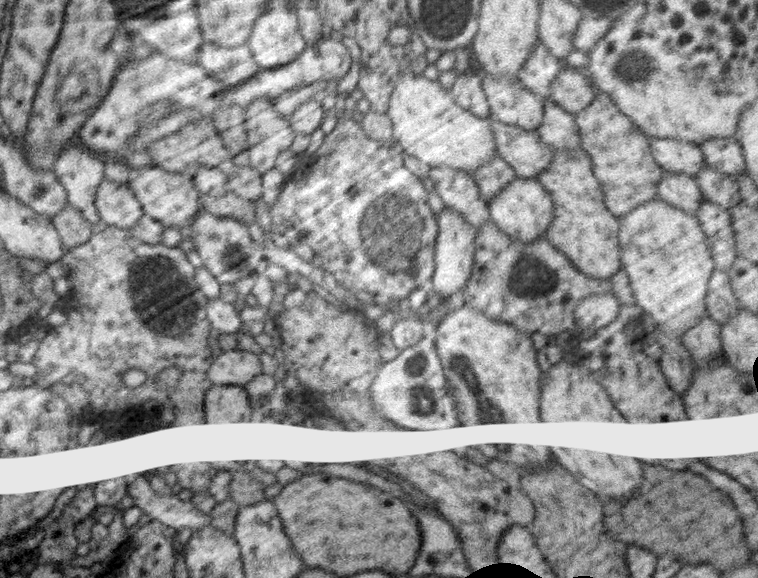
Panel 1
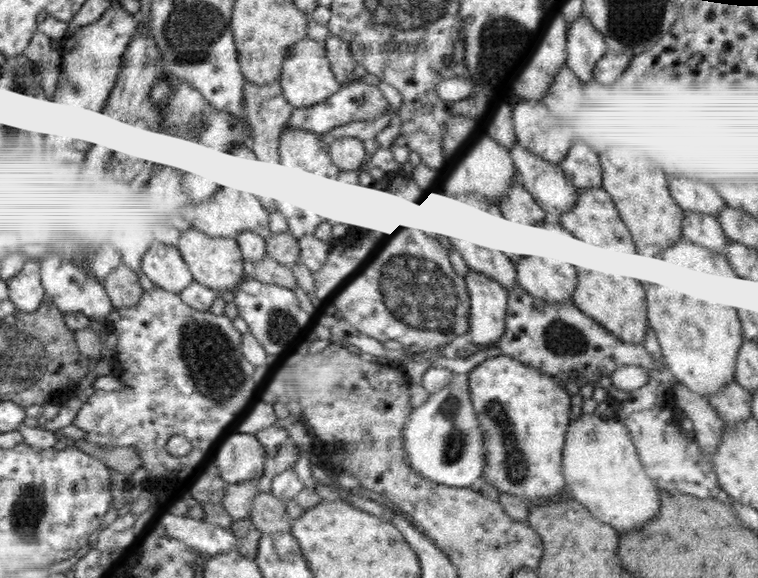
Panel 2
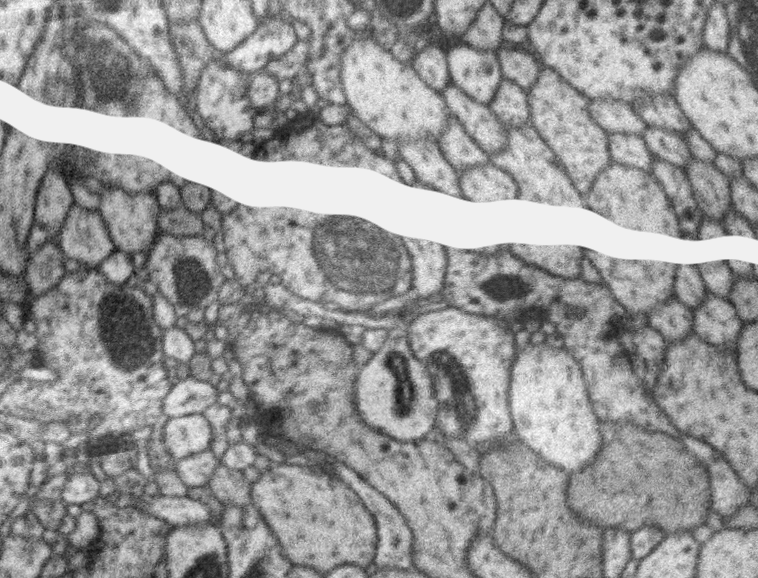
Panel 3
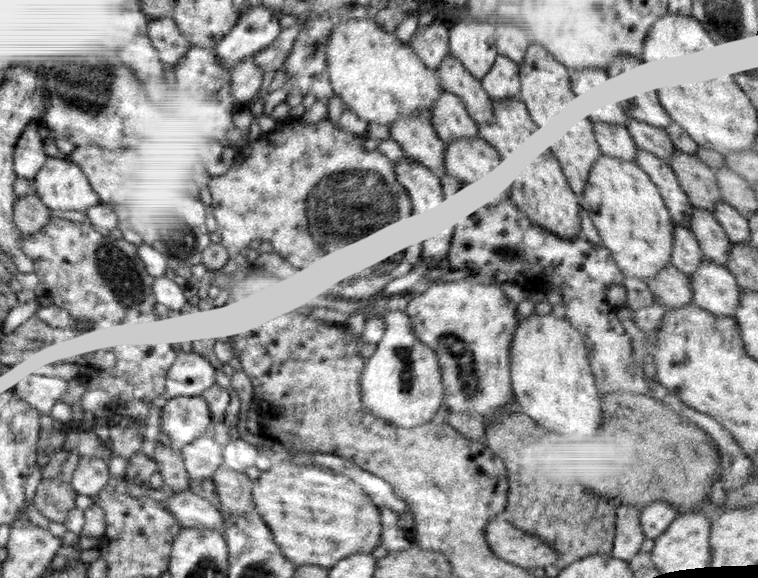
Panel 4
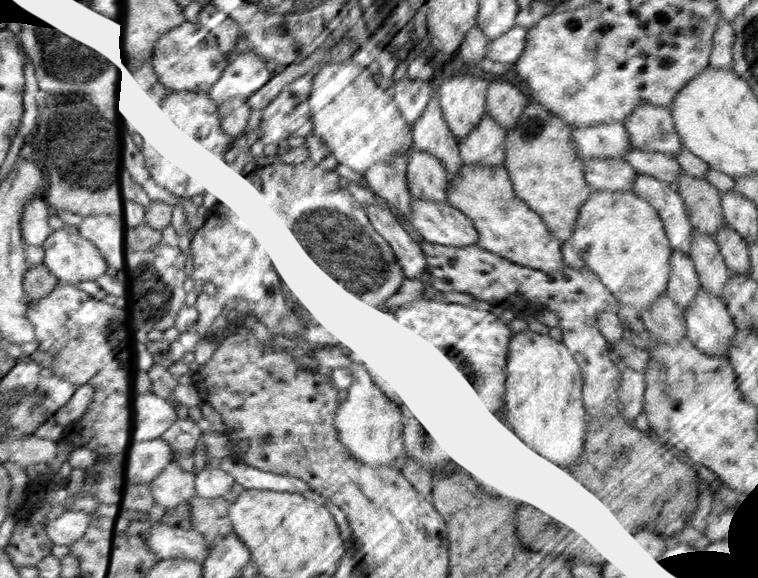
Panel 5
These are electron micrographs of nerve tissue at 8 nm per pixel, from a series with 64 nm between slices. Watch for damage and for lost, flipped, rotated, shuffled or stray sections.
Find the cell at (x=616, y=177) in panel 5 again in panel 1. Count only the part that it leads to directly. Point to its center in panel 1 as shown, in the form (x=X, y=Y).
(x=680, y=190)

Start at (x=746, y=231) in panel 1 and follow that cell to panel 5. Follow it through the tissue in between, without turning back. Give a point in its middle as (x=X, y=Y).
(x=703, y=203)

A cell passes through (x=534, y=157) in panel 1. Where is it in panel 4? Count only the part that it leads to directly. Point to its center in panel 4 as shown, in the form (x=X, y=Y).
(x=453, y=76)

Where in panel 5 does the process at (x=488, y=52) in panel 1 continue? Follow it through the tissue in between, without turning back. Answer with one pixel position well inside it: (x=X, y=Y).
(x=451, y=2)

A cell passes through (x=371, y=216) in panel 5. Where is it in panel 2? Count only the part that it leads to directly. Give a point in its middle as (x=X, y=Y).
(x=488, y=298)

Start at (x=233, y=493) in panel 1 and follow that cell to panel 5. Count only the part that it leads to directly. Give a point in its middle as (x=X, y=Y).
(x=210, y=514)

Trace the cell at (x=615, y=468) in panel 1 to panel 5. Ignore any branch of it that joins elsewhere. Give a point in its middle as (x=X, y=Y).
(x=545, y=384)

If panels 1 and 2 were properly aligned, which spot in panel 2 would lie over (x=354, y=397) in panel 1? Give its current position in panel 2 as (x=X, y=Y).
(x=375, y=447)

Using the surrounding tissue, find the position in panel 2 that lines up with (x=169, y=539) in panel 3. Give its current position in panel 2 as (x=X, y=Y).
(x=208, y=568)

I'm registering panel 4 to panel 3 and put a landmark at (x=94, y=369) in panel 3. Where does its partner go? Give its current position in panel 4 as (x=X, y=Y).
(x=96, y=311)

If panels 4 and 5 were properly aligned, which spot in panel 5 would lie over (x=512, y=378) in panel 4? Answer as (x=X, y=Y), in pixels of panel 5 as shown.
(x=509, y=397)

